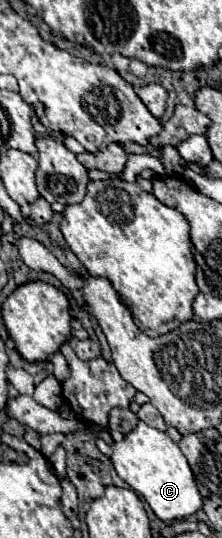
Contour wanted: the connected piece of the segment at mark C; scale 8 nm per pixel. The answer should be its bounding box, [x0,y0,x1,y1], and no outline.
[110,421,202,519]

